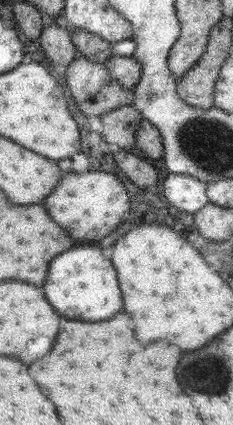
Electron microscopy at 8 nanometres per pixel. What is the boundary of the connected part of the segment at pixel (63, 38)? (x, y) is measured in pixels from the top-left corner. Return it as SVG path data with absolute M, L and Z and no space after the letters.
M51 23L43 27L37 42L42 47L44 56L48 58L51 66L57 69L68 66L78 56L76 47L71 43L65 28L58 27L56 24Z

